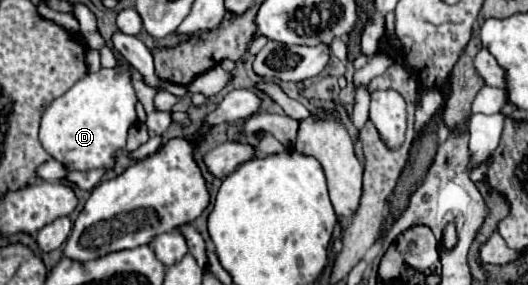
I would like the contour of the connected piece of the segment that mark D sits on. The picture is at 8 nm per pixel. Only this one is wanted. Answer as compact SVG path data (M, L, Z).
M101 68L75 82L63 96L53 100L45 110L39 126L43 148L69 170L91 170L115 162L115 150L125 148L127 128L137 122L135 90L129 82L127 68Z

